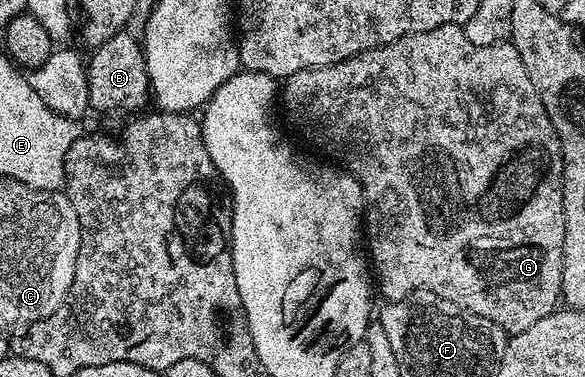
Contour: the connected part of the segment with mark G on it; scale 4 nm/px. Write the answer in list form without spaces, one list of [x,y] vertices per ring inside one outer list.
[[[443,26],[442,28],[430,28],[430,32],[414,32],[394,40],[389,46],[379,46],[377,50],[367,50],[358,56],[350,56],[341,62],[335,62],[329,66],[315,66],[309,70],[303,70],[297,74],[291,74],[282,86],[282,106],[288,113],[288,118],[313,142],[316,146],[321,146],[328,154],[345,154],[352,161],[350,165],[351,173],[356,175],[360,181],[360,187],[364,193],[364,216],[363,225],[366,227],[366,250],[370,255],[370,266],[374,271],[374,282],[385,294],[388,302],[401,302],[403,298],[410,298],[413,294],[429,290],[442,300],[450,300],[450,304],[458,304],[469,314],[486,316],[486,320],[494,320],[504,329],[505,335],[511,336],[518,332],[526,332],[526,328],[538,324],[542,316],[550,316],[553,310],[557,309],[561,301],[560,285],[562,284],[562,268],[564,267],[564,197],[562,196],[562,172],[564,171],[564,153],[560,150],[560,141],[554,132],[554,124],[550,124],[550,116],[546,116],[546,108],[542,108],[542,100],[538,100],[538,92],[534,84],[530,84],[530,76],[526,76],[526,64],[522,64],[522,56],[518,56],[518,48],[514,48],[512,41],[499,42],[489,46],[479,46],[470,44],[466,40],[466,32],[463,26]]]

